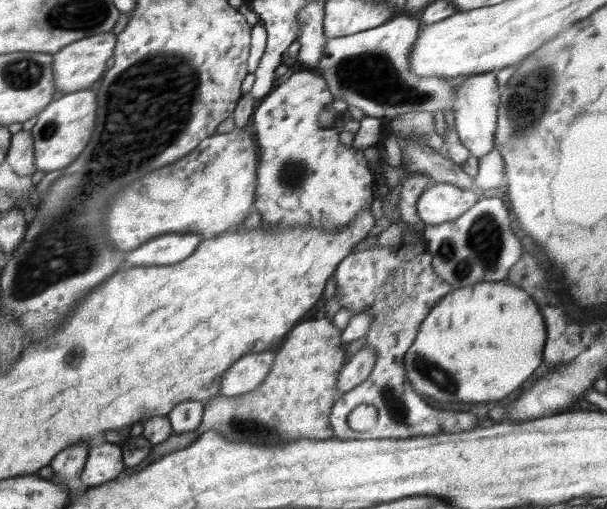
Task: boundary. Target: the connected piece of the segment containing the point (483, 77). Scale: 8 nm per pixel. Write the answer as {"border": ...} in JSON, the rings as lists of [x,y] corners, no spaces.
{"border":[[[496,72],[464,76],[457,87],[454,98],[455,129],[463,146],[477,159],[489,154],[494,149],[494,136],[500,105],[500,87],[495,78]]]}

